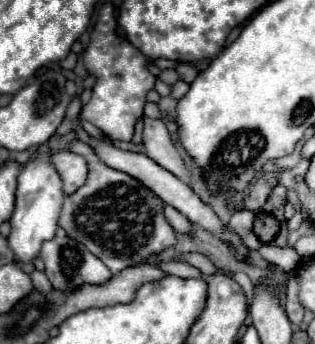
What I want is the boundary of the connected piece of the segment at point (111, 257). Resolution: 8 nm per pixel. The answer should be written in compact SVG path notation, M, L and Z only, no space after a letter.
M89 161L85 185L63 201L59 227L67 237L85 245L109 267L111 273L117 275L121 269L147 263L151 255L159 255L163 249L177 243L177 233L167 221L163 209L165 203L135 177L111 169L101 161Z

